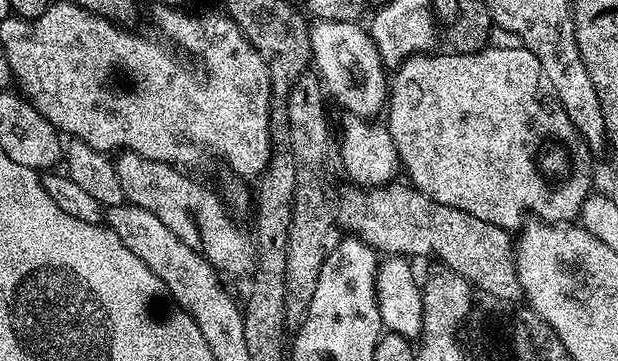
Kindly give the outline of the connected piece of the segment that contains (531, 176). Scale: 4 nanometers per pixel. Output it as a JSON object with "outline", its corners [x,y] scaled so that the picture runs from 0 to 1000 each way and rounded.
{"outline":[[[786,127],[769,147],[723,139],[718,155],[707,152],[663,155],[636,205],[636,274],[623,352],[642,404],[657,496],[696,554],[752,582],[778,615],[798,615],[798,626],[822,637],[845,634],[853,587],[861,587],[867,612],[888,620],[929,612],[947,548],[960,532],[960,424],[905,280],[879,269],[875,172],[848,130]]]}

